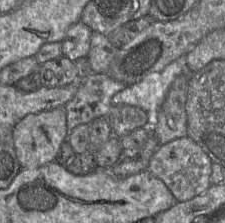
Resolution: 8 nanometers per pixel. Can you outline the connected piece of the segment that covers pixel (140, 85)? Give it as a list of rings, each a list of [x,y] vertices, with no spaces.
[[[178,59],[162,71],[151,73],[141,81],[116,93],[112,97],[112,106],[132,105],[155,116],[163,105],[175,79],[186,72],[183,59]]]

